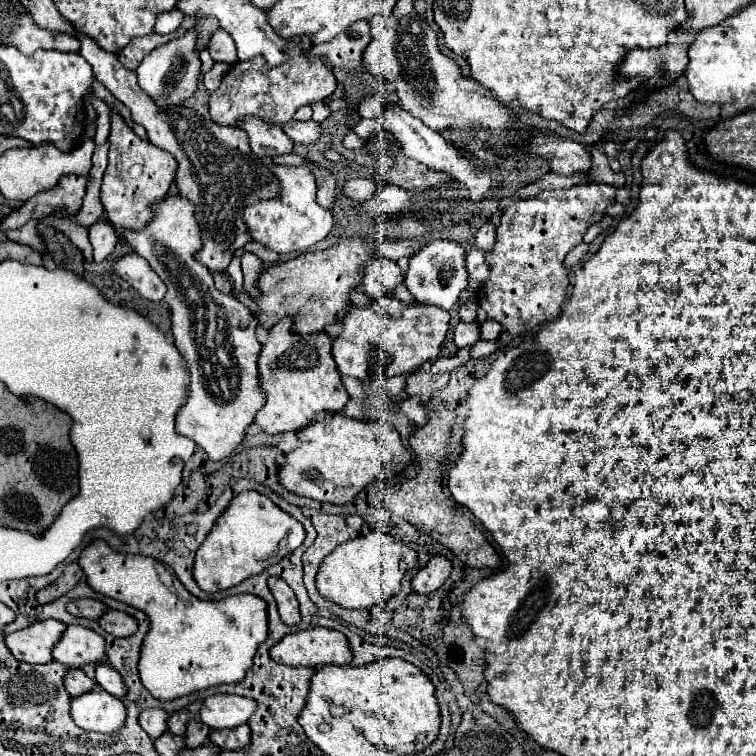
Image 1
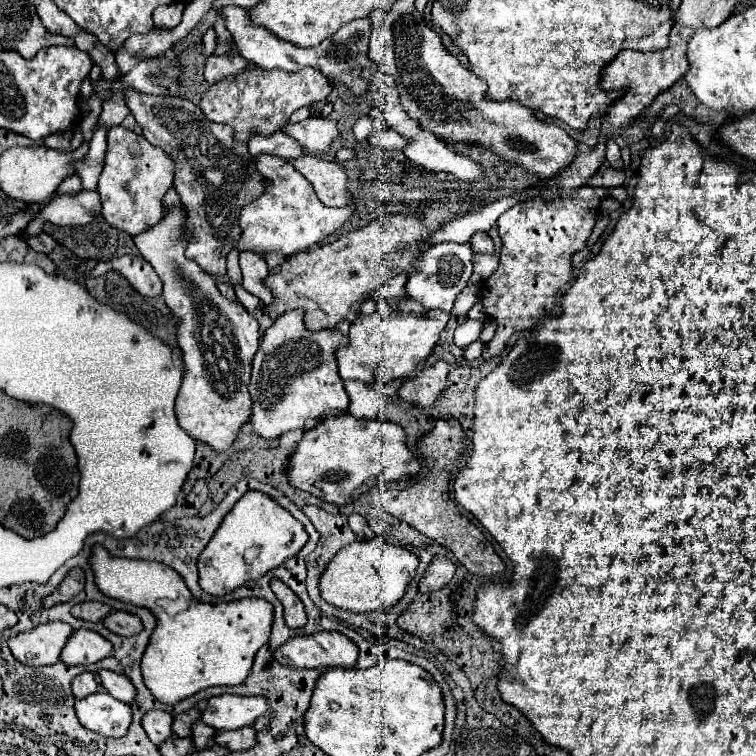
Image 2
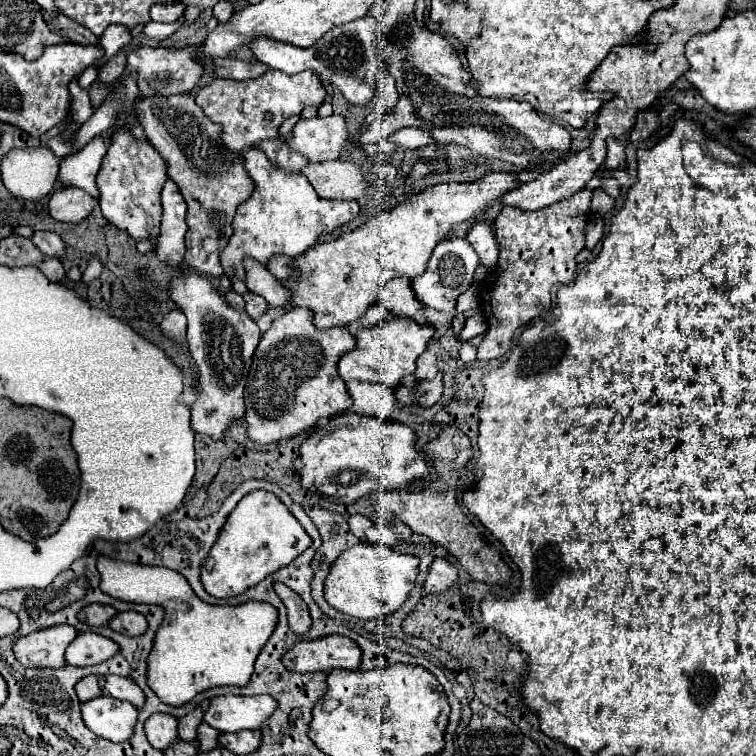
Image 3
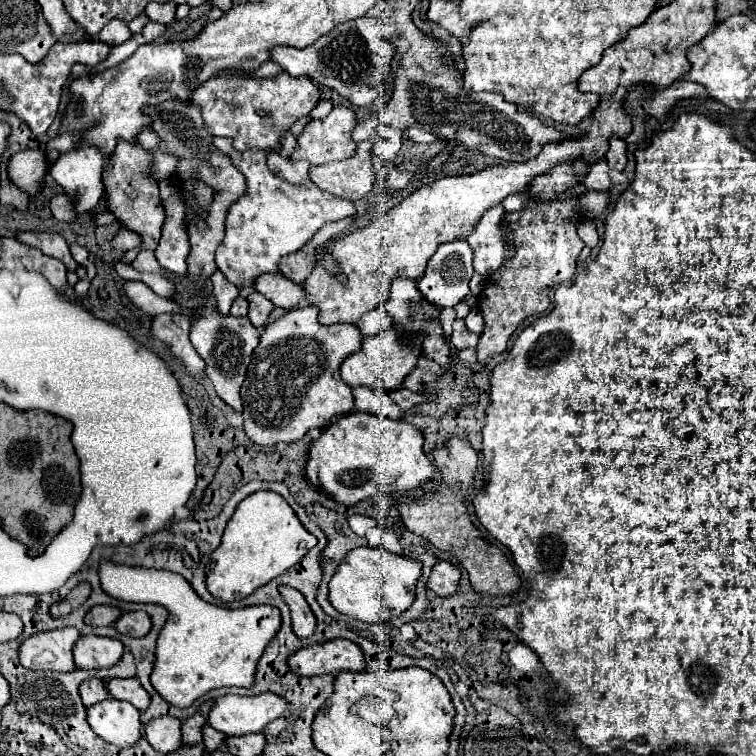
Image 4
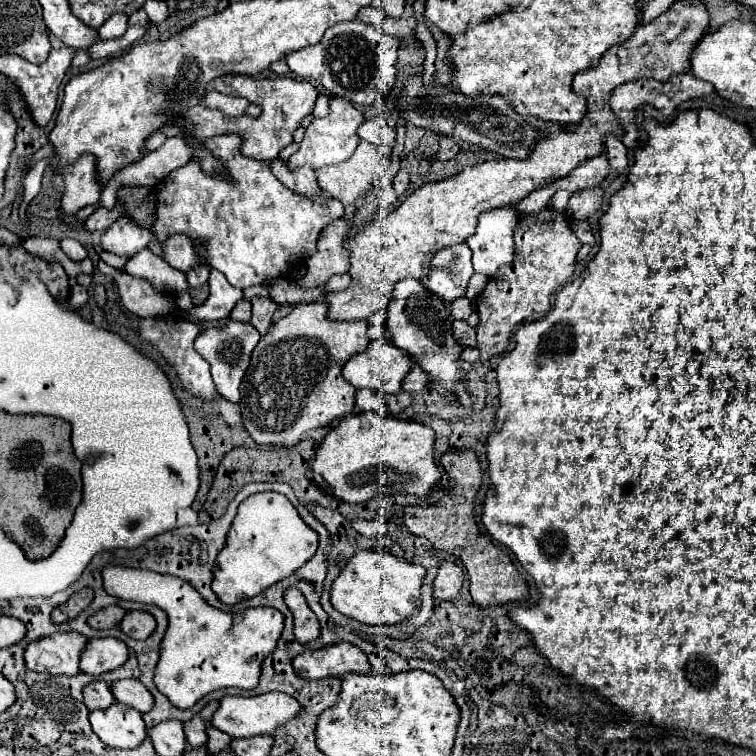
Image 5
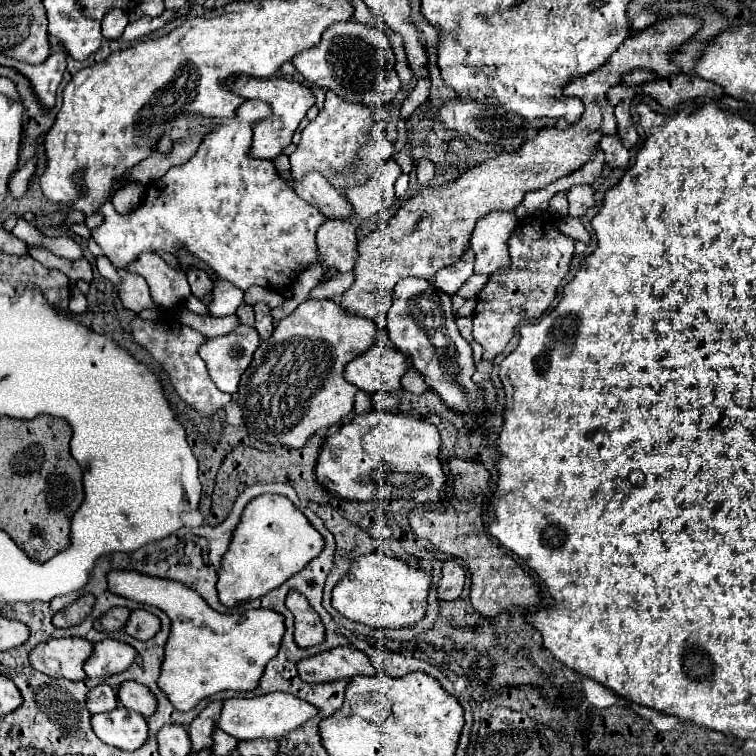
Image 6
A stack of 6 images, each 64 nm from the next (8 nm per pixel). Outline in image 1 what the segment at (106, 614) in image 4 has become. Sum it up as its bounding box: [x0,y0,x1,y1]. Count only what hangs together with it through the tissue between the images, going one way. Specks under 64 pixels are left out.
[66,598,106,620]

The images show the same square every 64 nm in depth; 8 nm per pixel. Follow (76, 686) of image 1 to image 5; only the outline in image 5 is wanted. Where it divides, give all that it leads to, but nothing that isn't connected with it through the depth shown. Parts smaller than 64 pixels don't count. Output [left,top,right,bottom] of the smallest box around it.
[82,680,114,710]

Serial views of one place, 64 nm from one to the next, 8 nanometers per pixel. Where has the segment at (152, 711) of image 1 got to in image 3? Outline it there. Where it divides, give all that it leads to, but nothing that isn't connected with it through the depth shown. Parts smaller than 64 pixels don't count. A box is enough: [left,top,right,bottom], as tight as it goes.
[144,712,178,750]

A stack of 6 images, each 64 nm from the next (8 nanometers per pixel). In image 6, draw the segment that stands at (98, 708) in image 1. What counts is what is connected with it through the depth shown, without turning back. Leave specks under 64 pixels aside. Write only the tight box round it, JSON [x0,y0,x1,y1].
[90,706,148,750]

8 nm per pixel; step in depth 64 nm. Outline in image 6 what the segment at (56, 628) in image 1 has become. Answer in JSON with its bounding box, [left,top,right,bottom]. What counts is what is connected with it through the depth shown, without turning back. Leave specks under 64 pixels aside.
[30,638,92,680]

